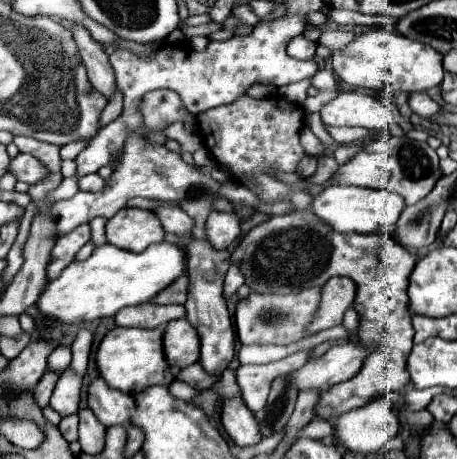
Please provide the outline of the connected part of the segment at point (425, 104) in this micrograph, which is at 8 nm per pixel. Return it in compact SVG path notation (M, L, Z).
M411 93L407 97L407 101L409 101L411 111L417 113L417 115L421 115L421 117L431 117L431 115L435 115L435 113L441 111L441 105L437 101L433 101L429 97L429 93Z

